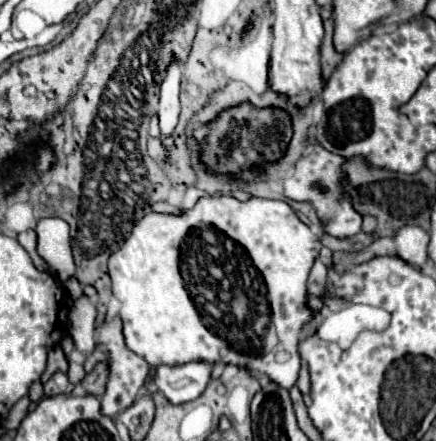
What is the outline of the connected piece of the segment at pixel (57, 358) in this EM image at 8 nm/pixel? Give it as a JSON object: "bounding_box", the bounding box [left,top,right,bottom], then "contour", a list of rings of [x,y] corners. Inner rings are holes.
{"bounding_box":[41,345,67,383],"contour":[[[57,345],[55,349],[51,349],[49,351],[49,355],[47,355],[47,367],[45,367],[45,373],[41,375],[41,383],[45,383],[55,371],[67,371],[67,359],[65,359],[65,355],[63,355],[63,351],[61,351],[61,347]]]}

